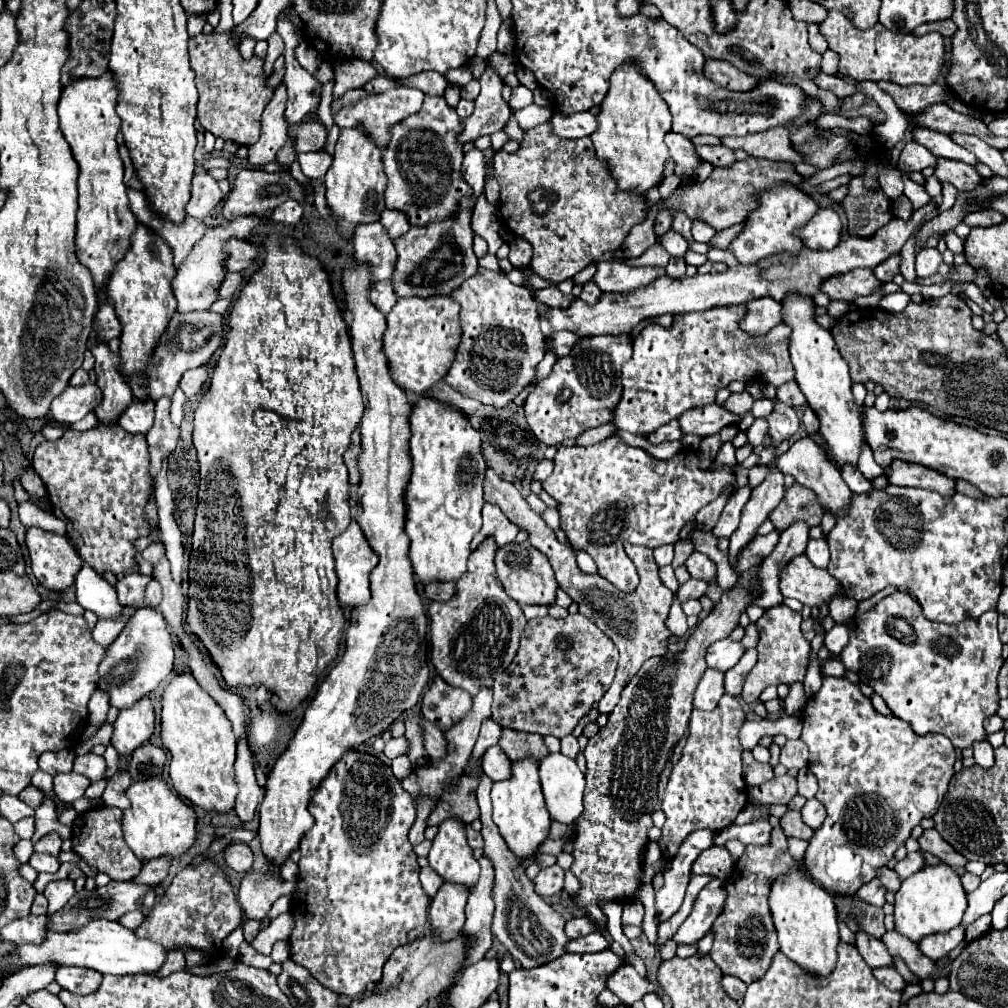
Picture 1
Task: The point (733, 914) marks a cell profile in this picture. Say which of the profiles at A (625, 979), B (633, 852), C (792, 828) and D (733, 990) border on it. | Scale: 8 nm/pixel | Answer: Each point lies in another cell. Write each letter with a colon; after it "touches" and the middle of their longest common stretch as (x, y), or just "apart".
A: apart
B: apart
C: touches (783, 831)
D: touches (737, 978)

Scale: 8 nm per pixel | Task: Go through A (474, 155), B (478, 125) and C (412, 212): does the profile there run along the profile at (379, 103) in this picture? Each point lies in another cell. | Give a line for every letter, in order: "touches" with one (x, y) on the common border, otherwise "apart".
A: apart
B: apart
C: touches (401, 119)

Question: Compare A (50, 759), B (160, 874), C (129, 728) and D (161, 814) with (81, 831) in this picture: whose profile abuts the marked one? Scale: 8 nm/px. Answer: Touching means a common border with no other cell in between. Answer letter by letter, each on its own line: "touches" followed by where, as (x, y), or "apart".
A: apart
B: touches (140, 871)
C: apart
D: touches (126, 841)

